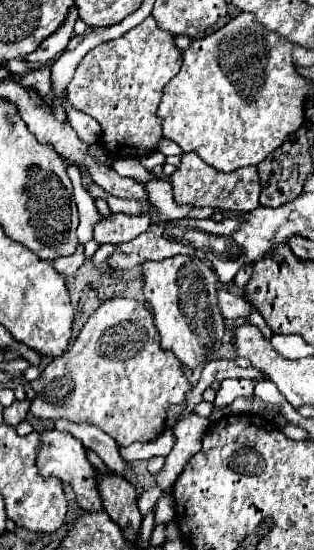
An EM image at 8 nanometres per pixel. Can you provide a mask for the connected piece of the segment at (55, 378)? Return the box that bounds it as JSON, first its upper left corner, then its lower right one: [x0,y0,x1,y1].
[30,298,192,446]

